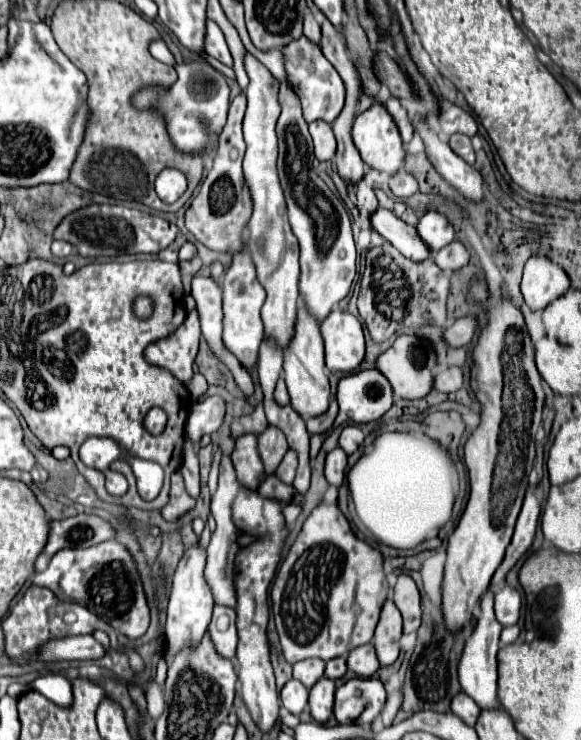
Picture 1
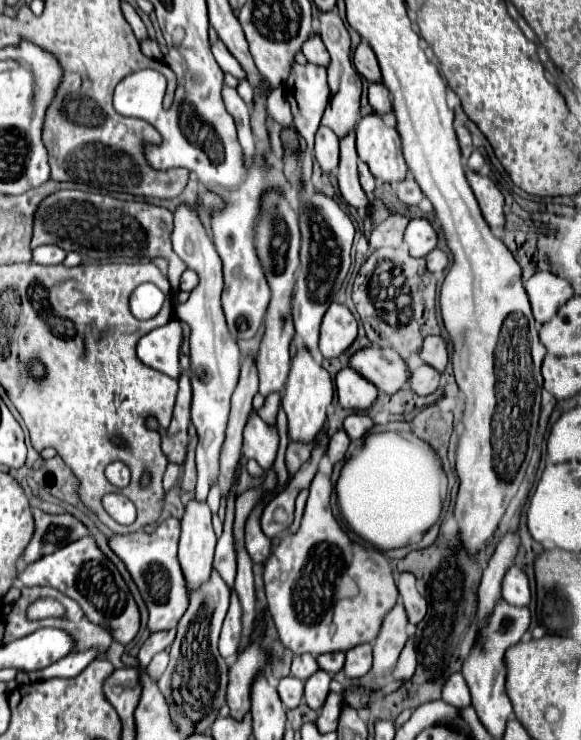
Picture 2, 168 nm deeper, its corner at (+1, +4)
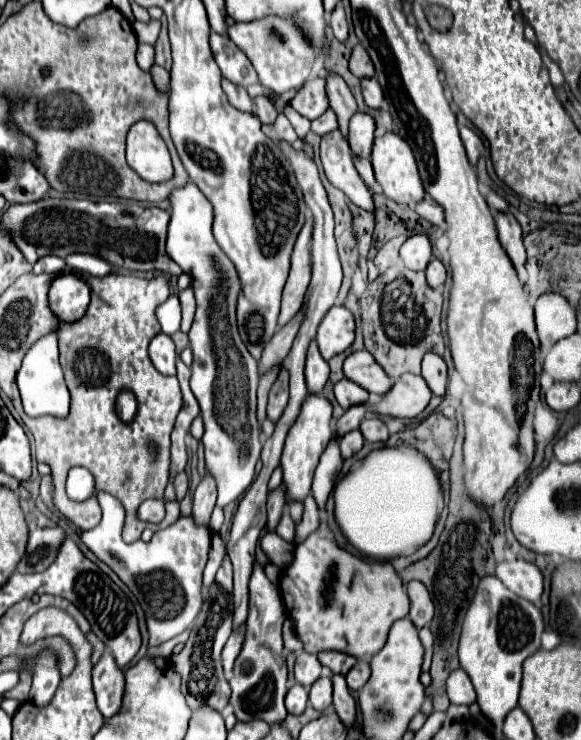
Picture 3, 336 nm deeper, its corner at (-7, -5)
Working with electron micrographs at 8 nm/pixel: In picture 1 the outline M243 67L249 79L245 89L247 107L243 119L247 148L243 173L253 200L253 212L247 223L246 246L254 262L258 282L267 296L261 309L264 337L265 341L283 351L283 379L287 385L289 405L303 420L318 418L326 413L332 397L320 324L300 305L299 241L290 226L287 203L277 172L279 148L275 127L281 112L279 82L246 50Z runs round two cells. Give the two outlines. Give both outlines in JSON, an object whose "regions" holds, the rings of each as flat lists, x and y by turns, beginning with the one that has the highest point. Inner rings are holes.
{"regions":[[[245,50,243,67,249,79,245,95,247,107,243,119,246,151,243,173,253,200,253,212,247,223,246,246,254,262,258,282,266,293,261,309,265,341,280,351,289,347,295,335,297,313,300,306,299,241,290,226,287,203,277,172,278,139,275,131,281,112,279,82,260,61]],[[300,305,294,338,283,352,283,379,287,385,289,405,303,420,318,418,328,410,332,400,328,377,320,324,315,322,315,319,311,318,311,315,307,314]]]}

